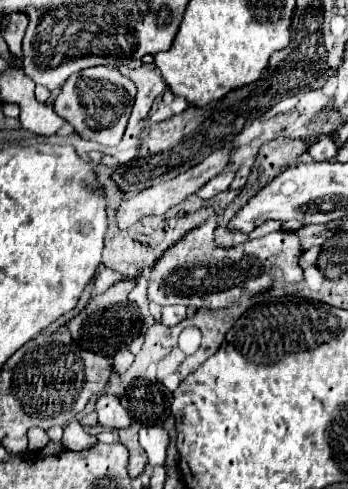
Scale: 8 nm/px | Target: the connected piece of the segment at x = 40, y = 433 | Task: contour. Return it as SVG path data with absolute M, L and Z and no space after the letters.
M30 428L30 430L28 430L28 448L40 450L40 448L44 448L48 442L50 442L50 438L48 438L46 430L40 430L40 428Z

